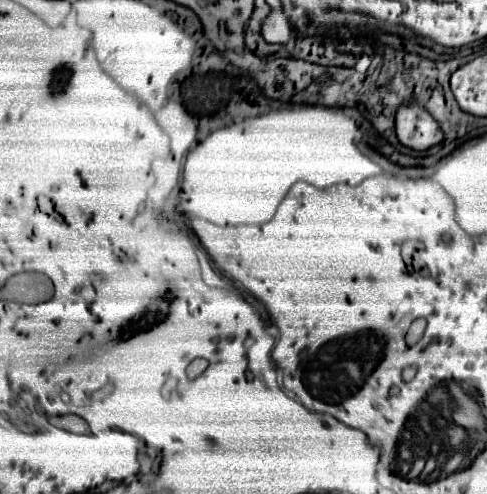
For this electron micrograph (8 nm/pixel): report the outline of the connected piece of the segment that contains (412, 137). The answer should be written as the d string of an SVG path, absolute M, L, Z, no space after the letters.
M417 103L399 107L395 117L395 131L403 145L423 151L443 139L443 131L437 121Z

